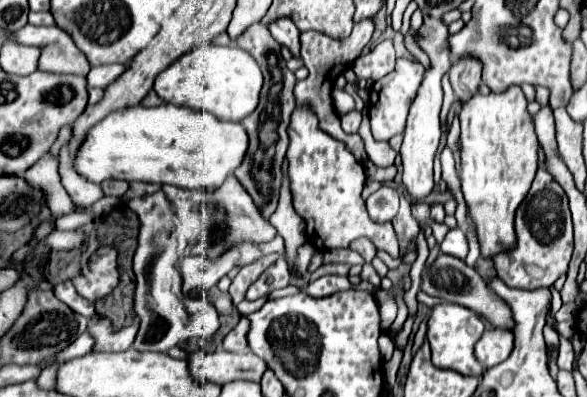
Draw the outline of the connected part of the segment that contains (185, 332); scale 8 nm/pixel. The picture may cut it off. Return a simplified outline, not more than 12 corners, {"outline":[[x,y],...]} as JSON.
{"outline":[[173,207],[139,215],[133,257],[137,351],[169,351],[219,329],[215,307],[181,291]]}

